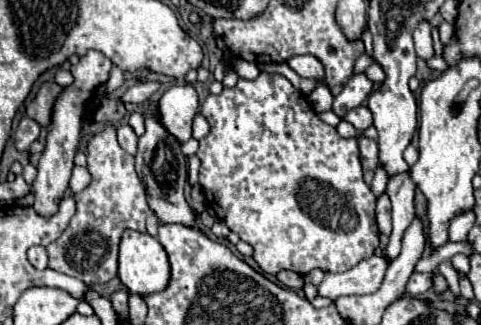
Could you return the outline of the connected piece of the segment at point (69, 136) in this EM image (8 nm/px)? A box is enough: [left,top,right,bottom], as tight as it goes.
[32,51,112,217]

